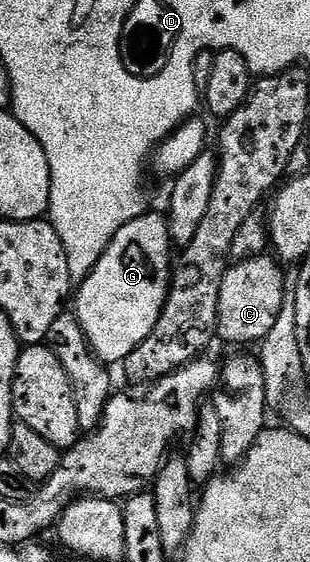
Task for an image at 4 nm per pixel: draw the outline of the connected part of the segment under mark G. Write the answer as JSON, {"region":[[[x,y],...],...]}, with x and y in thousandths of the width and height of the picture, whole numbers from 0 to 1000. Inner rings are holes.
{"region":[[[477,374],[377,409],[365,431],[352,431],[339,452],[326,452],[313,473],[300,473],[235,527],[242,564],[261,573],[261,587],[274,587],[274,601],[294,610],[297,623],[335,648],[381,649],[416,630],[429,630],[429,623],[442,623],[442,616],[455,616],[481,594],[494,594],[494,580],[506,580],[539,536],[539,521],[552,516],[555,482],[558,436],[539,388],[523,375]]]}

